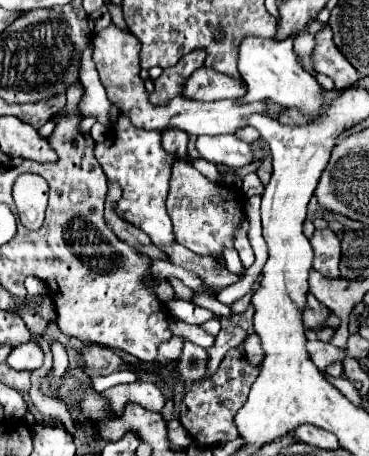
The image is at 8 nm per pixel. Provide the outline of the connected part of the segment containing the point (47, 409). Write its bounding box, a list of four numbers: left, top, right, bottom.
[28,337,77,436]

